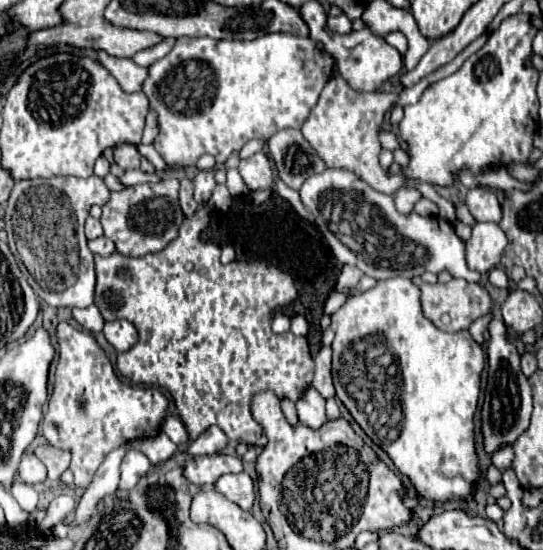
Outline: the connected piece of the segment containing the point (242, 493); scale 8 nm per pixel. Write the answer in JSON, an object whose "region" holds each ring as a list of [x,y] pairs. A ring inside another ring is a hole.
{"region":[[[236,473],[236,475],[224,475],[214,483],[214,489],[222,493],[232,503],[240,505],[244,511],[250,511],[254,503],[254,483],[248,473]]]}

